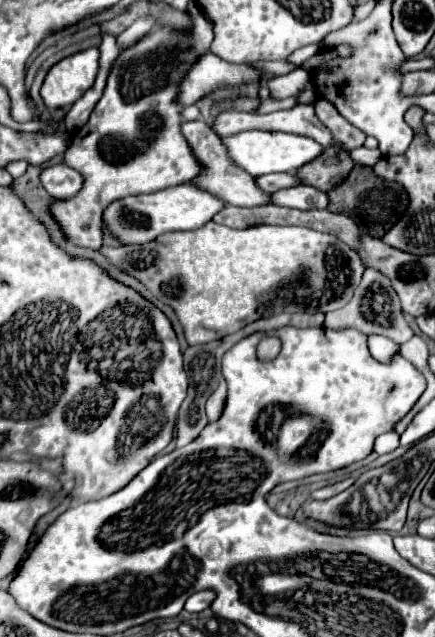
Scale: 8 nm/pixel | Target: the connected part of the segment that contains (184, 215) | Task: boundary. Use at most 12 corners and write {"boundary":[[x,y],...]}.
{"boundary":[[196,184],[126,196],[102,220],[126,244],[196,230],[226,206]]}

